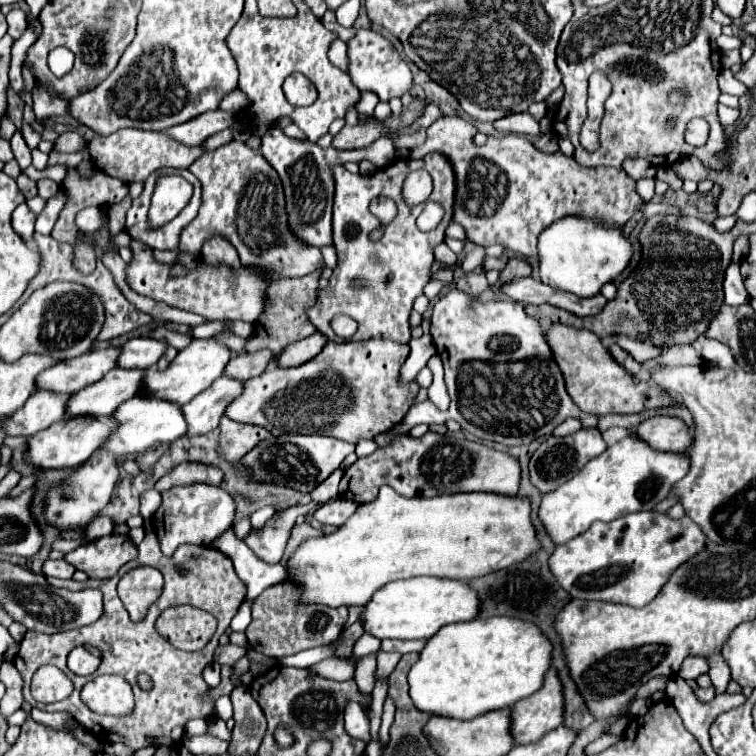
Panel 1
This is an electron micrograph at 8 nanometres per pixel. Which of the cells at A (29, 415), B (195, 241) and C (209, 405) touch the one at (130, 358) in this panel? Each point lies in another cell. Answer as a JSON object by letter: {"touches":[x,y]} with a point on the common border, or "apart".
{"A":"apart","B":"apart","C":"apart"}

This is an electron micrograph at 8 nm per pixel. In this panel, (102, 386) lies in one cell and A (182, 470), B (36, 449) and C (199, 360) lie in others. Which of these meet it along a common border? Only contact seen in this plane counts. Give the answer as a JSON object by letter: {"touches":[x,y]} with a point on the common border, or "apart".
{"A":"apart","B":{"touches":[89,415]},"C":{"touches":[143,381]}}

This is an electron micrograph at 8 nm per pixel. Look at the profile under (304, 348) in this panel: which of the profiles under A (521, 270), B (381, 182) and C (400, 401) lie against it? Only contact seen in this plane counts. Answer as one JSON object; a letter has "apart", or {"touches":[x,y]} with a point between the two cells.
{"A":"apart","B":{"touches":[323,333]},"C":{"touches":[305,361]}}

